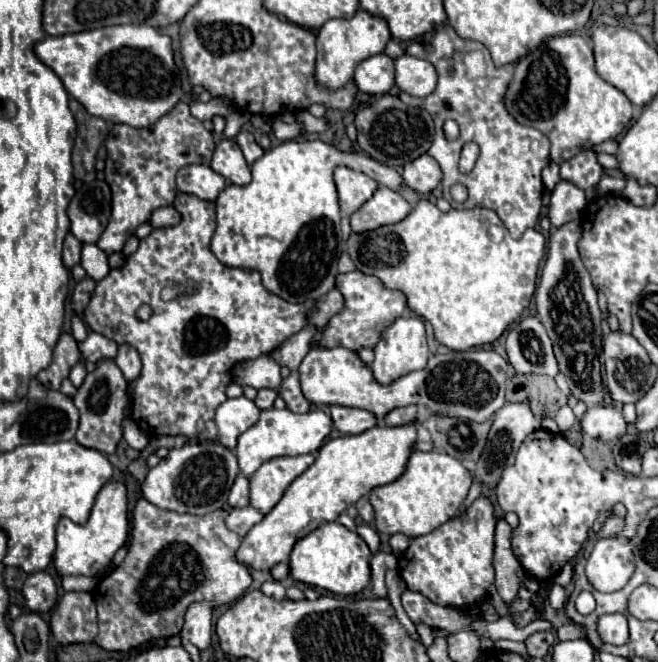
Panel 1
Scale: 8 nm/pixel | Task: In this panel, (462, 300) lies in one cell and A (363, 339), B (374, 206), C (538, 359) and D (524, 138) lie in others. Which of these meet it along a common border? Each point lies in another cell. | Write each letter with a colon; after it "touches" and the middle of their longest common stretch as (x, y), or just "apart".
A: touches (385, 285)
B: touches (384, 225)
C: touches (512, 324)
D: touches (498, 219)

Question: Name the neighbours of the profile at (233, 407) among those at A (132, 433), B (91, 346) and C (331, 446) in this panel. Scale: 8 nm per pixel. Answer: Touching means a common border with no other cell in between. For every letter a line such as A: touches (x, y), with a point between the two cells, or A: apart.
A: apart
B: apart
C: apart

